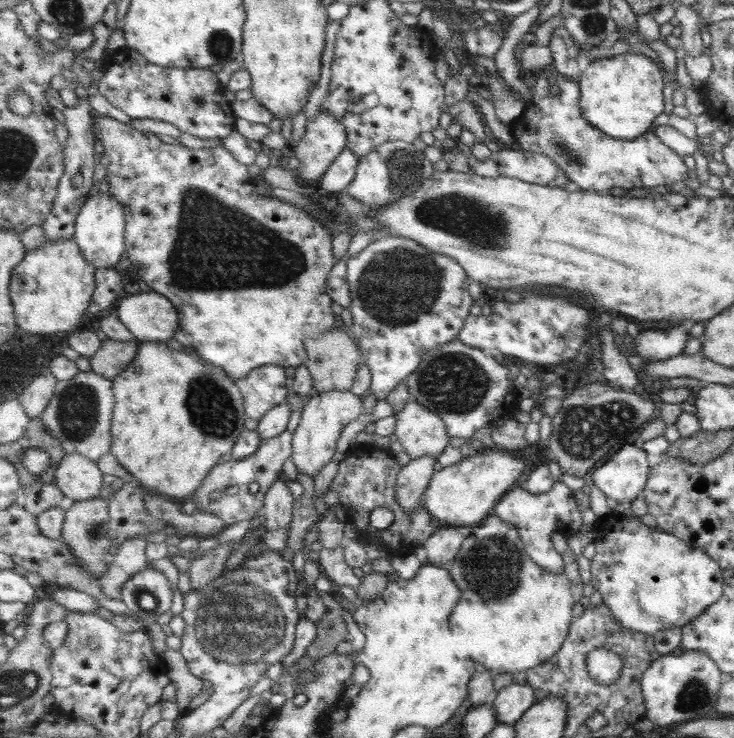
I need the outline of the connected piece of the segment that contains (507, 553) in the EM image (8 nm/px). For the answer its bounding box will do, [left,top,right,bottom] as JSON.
[448,514,583,675]

